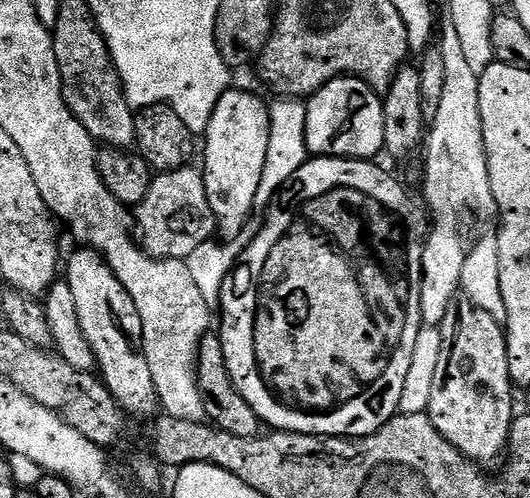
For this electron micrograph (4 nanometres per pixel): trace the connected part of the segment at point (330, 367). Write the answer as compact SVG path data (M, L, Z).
M312 156L292 172L287 185L281 189L279 205L271 209L267 222L240 255L235 270L227 276L221 291L218 308L223 309L223 322L217 325L225 363L237 391L257 411L264 426L281 433L308 433L314 437L364 437L373 435L391 417L399 413L401 390L409 363L413 360L413 347L424 323L421 319L421 279L423 278L423 245L429 232L429 213L418 200L407 194L407 189L391 173L371 159L350 157Z

